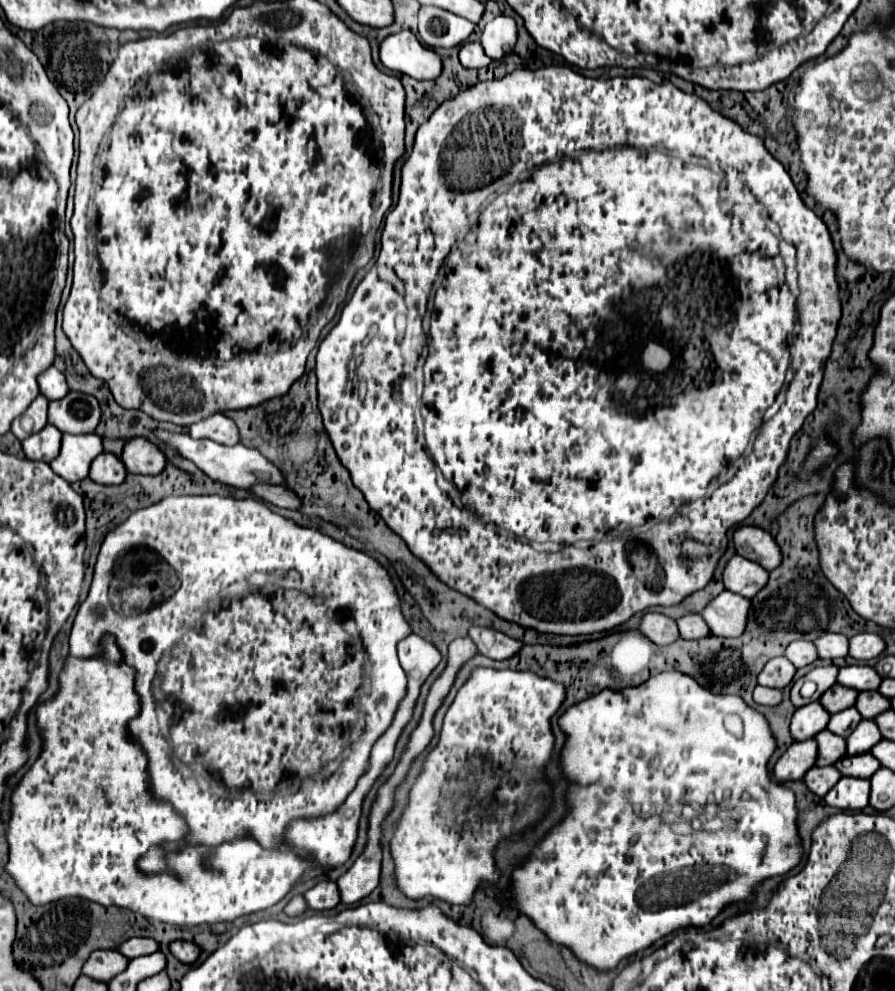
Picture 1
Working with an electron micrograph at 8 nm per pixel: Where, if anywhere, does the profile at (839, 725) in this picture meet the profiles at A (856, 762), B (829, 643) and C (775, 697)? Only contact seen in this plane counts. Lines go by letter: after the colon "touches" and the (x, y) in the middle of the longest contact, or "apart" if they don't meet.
A: apart
B: apart
C: apart

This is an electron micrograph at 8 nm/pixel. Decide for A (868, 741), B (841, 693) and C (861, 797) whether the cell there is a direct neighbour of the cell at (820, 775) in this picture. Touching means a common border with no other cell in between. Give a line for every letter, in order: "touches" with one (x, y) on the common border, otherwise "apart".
A: apart
B: apart
C: touches (832, 786)

